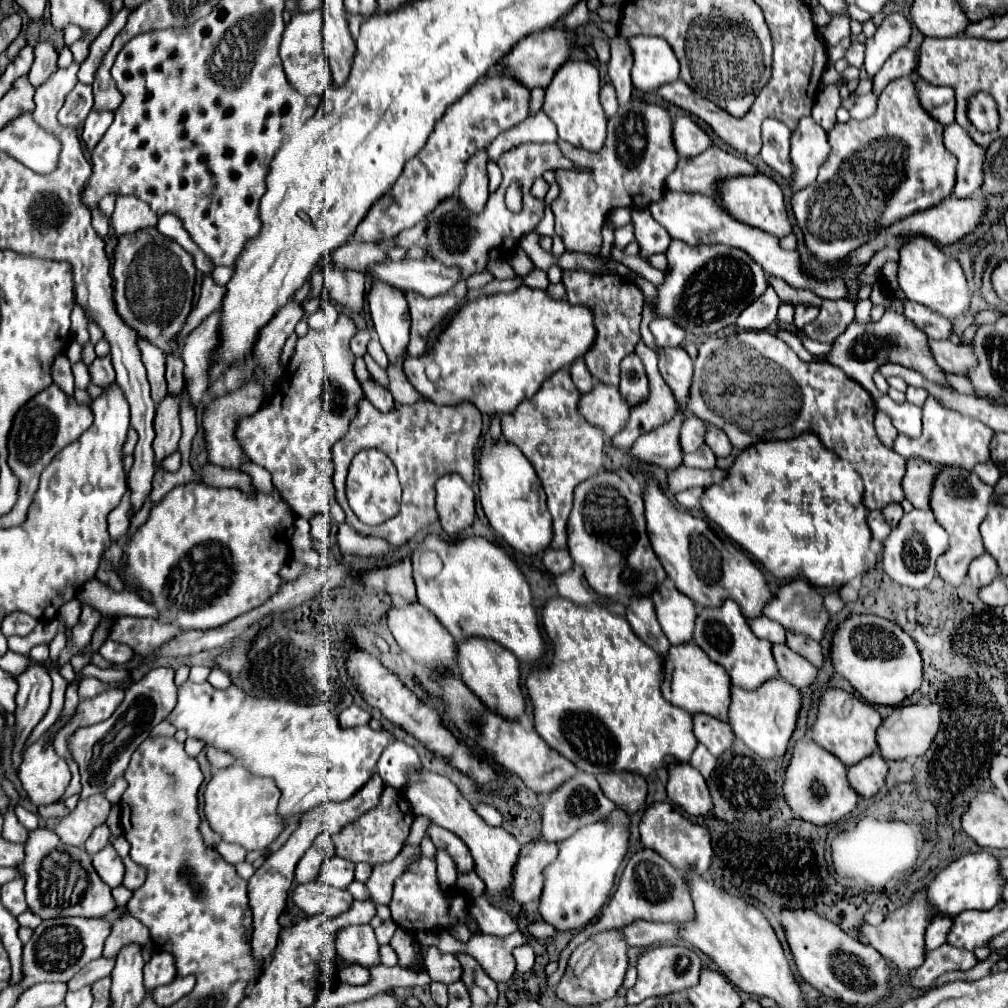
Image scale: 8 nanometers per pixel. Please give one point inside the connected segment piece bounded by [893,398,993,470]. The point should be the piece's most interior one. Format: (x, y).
(948, 438)

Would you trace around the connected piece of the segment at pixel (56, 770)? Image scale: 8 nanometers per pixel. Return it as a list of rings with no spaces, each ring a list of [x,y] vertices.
[[[43,736],[35,744],[25,750],[25,758],[21,760],[19,780],[23,790],[31,798],[35,806],[57,802],[69,780],[71,772],[63,758],[59,758],[49,740]]]

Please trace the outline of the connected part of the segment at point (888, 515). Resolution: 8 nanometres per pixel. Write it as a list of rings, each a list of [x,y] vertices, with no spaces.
[[[889,504],[889,506],[885,506],[883,512],[885,512],[885,520],[889,520],[889,526],[895,526],[903,516],[901,504]]]

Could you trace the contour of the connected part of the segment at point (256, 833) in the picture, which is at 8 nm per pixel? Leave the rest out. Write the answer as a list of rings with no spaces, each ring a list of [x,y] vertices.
[[[235,764],[213,772],[205,786],[205,818],[209,826],[225,840],[243,846],[245,850],[263,850],[283,830],[283,820],[277,816],[279,788],[269,778],[253,776],[247,768]]]

